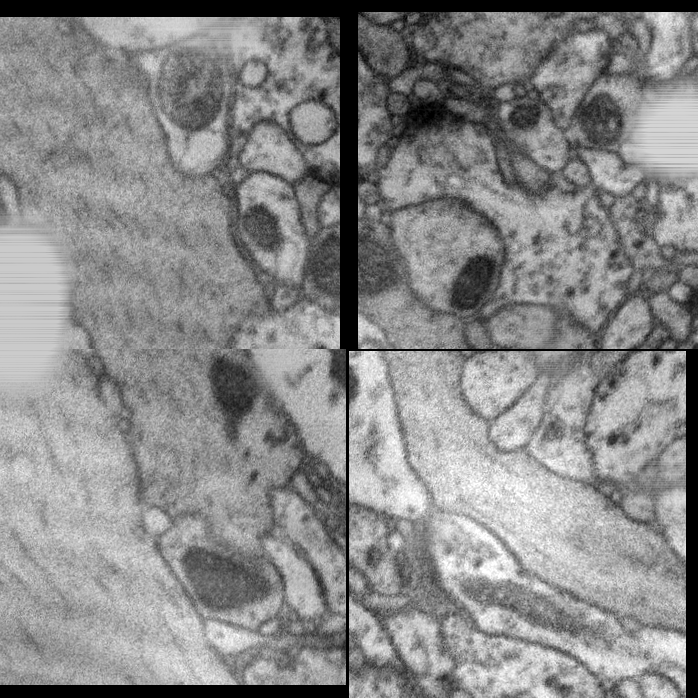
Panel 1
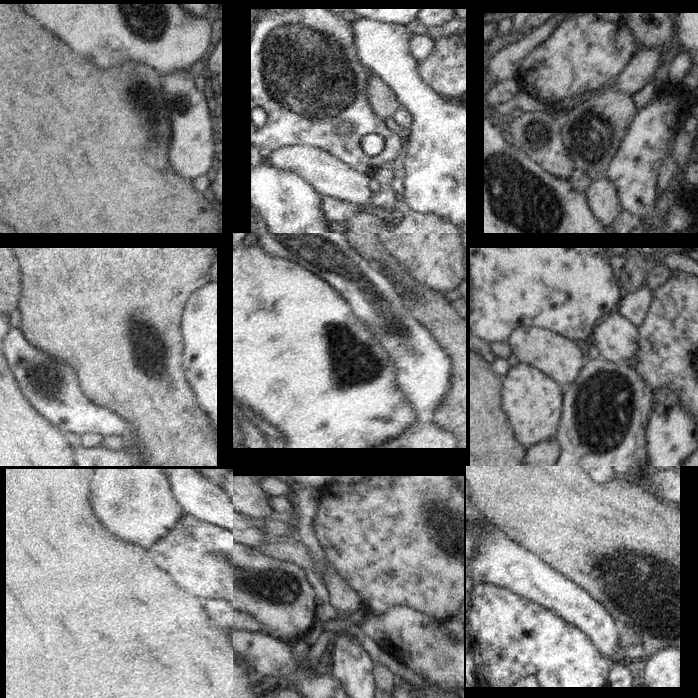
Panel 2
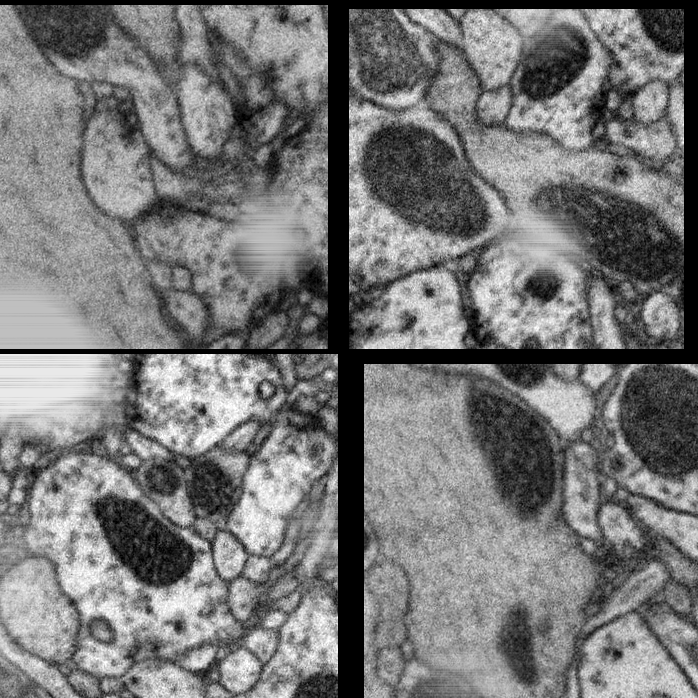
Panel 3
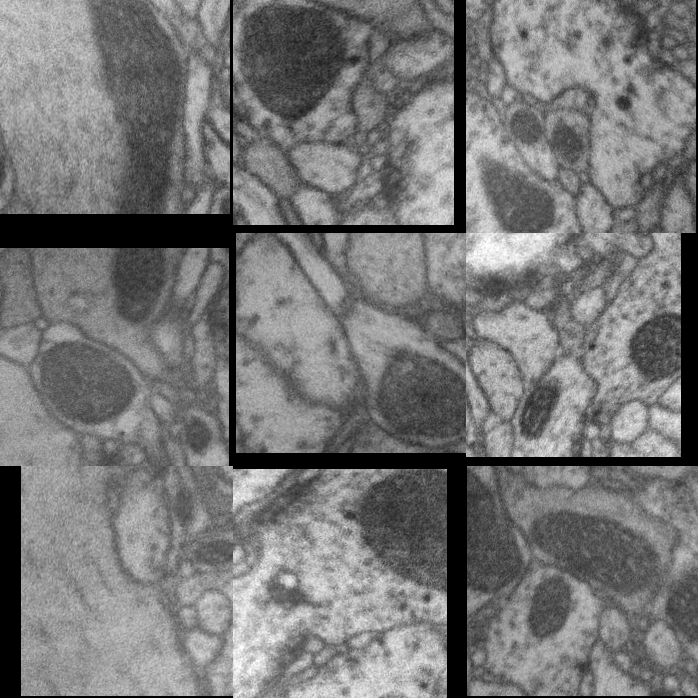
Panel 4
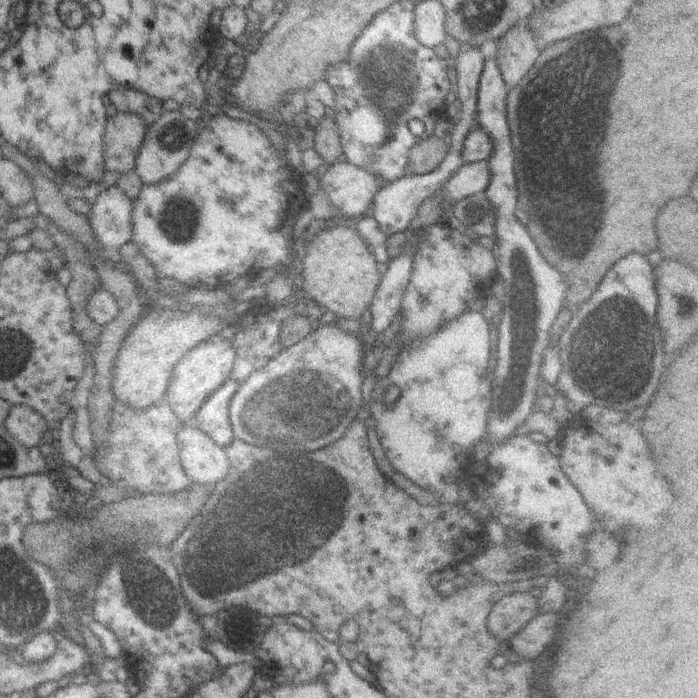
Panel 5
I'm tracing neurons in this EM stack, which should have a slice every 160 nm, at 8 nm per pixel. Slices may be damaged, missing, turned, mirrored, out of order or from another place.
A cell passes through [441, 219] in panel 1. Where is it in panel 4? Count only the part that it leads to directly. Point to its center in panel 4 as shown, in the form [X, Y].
[387, 254]

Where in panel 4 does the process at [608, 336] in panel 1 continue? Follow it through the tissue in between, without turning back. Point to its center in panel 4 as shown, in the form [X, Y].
[591, 305]

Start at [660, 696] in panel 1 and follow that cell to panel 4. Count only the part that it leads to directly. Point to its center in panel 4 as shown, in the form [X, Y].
[662, 644]

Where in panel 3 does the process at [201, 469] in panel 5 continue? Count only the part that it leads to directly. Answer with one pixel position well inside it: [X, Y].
[494, 107]

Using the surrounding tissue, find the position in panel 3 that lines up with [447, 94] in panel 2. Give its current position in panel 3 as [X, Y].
[73, 435]

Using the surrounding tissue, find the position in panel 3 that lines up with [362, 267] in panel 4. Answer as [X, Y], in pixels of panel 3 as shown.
[1, 635]

